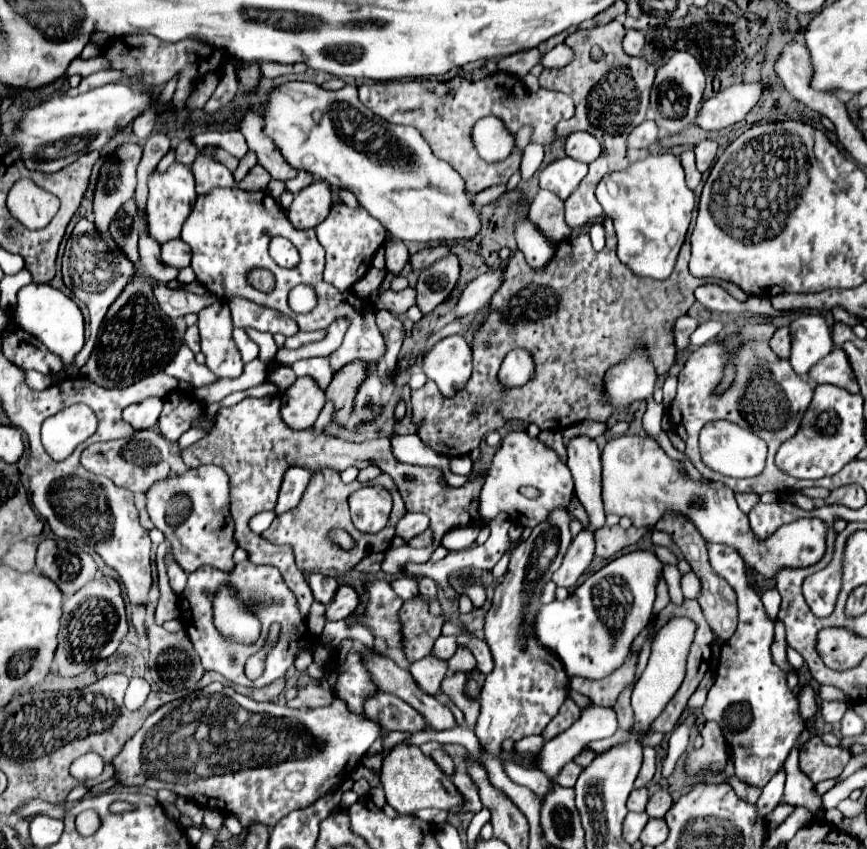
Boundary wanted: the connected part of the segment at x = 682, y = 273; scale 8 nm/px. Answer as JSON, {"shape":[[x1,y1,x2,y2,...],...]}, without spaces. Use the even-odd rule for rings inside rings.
{"shape":[[603,217,605,227,605,247,597,253,591,247,589,235,585,229,573,233,571,237,555,243,555,257,553,265,545,265,543,269,533,269,527,265,525,255,517,249,511,253,507,265,505,265,505,277,501,289,493,295,489,305,489,315,481,329,475,333,473,339,473,375,469,379,469,385,465,391,457,393,455,397,443,397,433,381,427,381,425,387,419,391,413,391,413,421,419,425,417,435,421,441,431,447,435,453,443,457,459,457,469,455,491,431,501,429,509,419,519,419,527,423,535,423,539,429,551,429,551,431,565,431,571,425,577,425,585,419,601,421,605,423,611,417,611,409,607,405,601,405,601,377,605,371,617,363,623,363,627,357,631,357,635,351,649,353,649,359,655,367,657,377,667,375,669,369,677,361,677,347,675,347,675,335,673,327,675,321,689,311,693,305,693,291,699,285,709,283,709,279,697,279,689,273,689,253,691,245,689,241,681,247,677,265,673,275,661,283,659,289,665,289,661,297,653,297,655,283,647,277,637,277,631,273,621,261,617,261,615,255,615,233,613,223,609,217],[515,347,527,347,537,365,537,377,529,381,529,385,523,385,521,389,509,389,509,393,501,393,501,385,497,385,497,369,505,357],[469,409,481,409,481,417,469,417]]}

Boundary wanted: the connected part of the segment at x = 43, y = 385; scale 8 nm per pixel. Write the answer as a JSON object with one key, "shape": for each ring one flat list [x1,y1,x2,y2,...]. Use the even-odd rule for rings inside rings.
{"shape":[[35,370,25,371,27,385,31,389,41,391,51,386,52,375,44,375]]}

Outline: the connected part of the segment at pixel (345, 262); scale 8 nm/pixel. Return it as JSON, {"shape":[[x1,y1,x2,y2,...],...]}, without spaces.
{"shape":[[333,205,333,211,329,217,315,227,317,239,323,245,327,253,327,265,325,265,325,281,337,287,339,291,347,291,355,281,363,277,365,271,357,271,363,261,365,267,371,265,371,259,375,251,381,247,387,231,381,227,377,219,373,219,365,209,351,209,347,205]]}

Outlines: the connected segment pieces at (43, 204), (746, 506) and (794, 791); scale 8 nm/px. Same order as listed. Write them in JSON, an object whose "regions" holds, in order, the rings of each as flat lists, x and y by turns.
{"regions":[[[21,179,9,192,6,205,27,229,43,229,55,217,59,199,33,181]],[[737,493,735,499,737,499,737,505,739,505,739,509,741,509,743,513,749,513,749,509,751,509,755,503,759,503,759,495,755,495,755,493]],[[797,739,787,761,785,761,785,771,787,771,787,783,785,783,785,795,783,801,789,805,801,805,807,809,819,809,821,807,821,795,817,795,813,791,813,781,809,777,805,777,799,771,799,745,803,741]]]}

